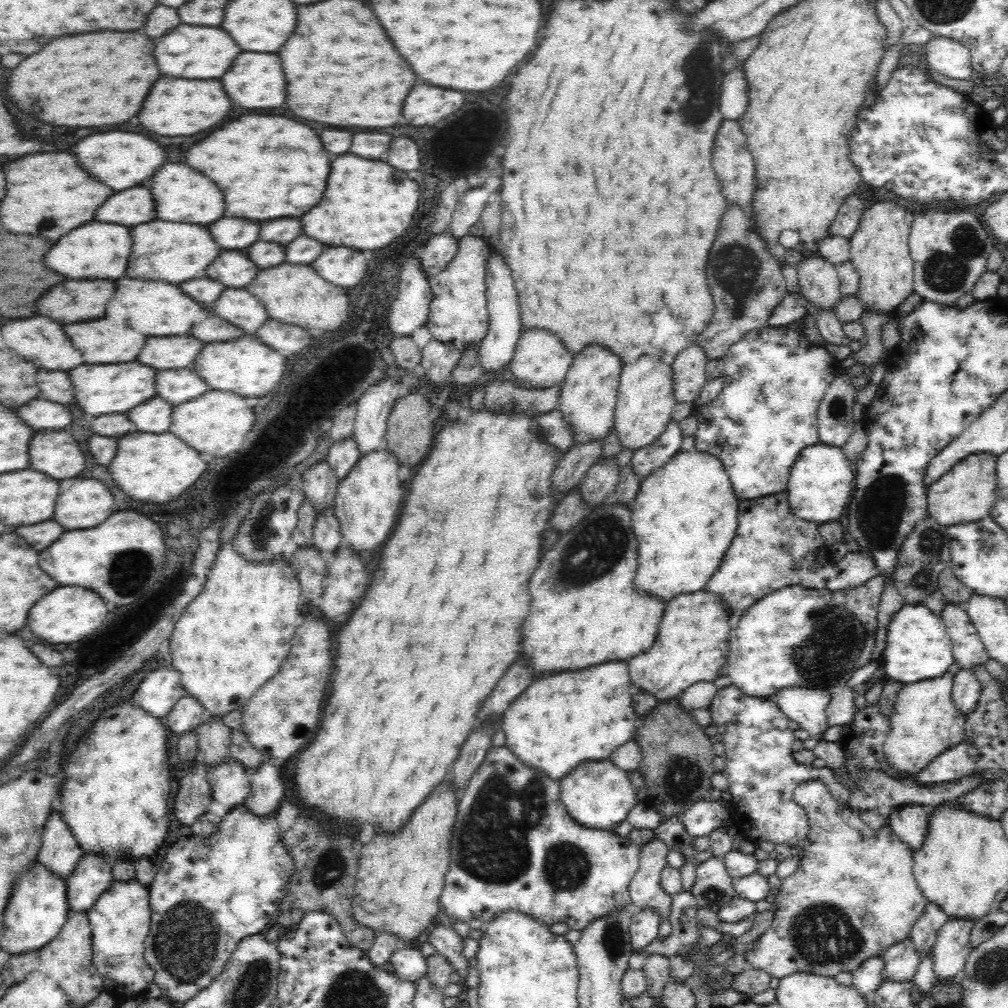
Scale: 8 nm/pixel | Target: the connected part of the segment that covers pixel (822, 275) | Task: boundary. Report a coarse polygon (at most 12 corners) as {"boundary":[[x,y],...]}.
{"boundary":[[818,253],[795,264],[810,305],[832,309],[842,298],[835,265]]}

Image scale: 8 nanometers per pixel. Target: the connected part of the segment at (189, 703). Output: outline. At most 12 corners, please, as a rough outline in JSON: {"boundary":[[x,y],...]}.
{"boundary":[[187,694],[166,715],[167,728],[179,735],[194,730],[206,708]]}

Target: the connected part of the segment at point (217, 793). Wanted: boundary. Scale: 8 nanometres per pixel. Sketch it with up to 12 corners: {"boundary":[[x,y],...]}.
{"boundary":[[231,757],[211,766],[214,800],[228,810],[250,794],[249,769]]}

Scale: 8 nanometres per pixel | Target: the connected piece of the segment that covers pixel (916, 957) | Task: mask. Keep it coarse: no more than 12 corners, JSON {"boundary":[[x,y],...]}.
{"boundary":[[910,937],[881,955],[883,977],[910,982],[921,957]]}

